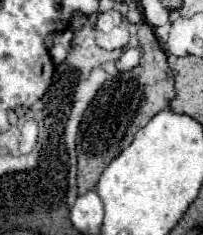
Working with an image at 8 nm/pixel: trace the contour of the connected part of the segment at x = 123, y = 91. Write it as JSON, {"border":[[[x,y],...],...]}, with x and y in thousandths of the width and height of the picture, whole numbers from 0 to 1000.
{"border":[[[700,94],[680,102],[680,170],[700,204],[700,247],[670,289],[621,315],[581,315],[571,332],[522,349],[433,468],[414,477],[394,553],[384,553],[384,817],[414,826],[463,809],[502,723],[601,647],[601,604],[650,604],[660,570],[778,477],[818,468],[857,417],[857,323],[837,315],[818,230],[788,204],[749,119]]]}

